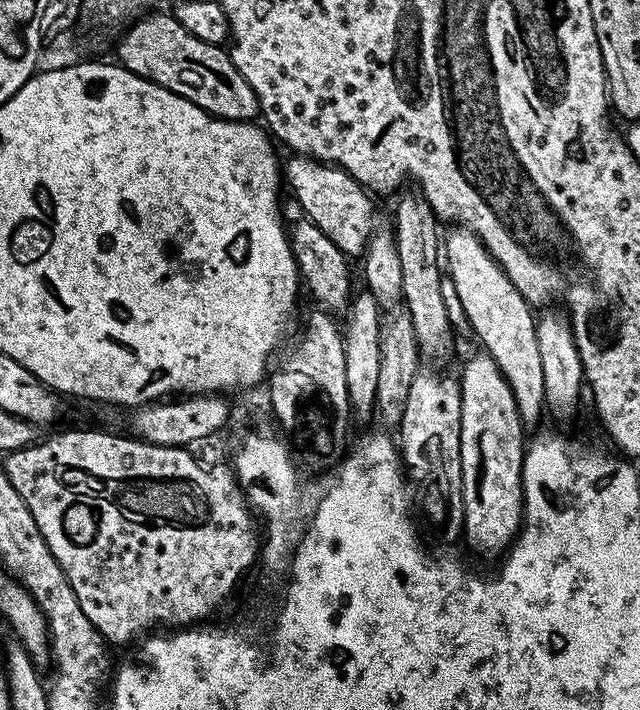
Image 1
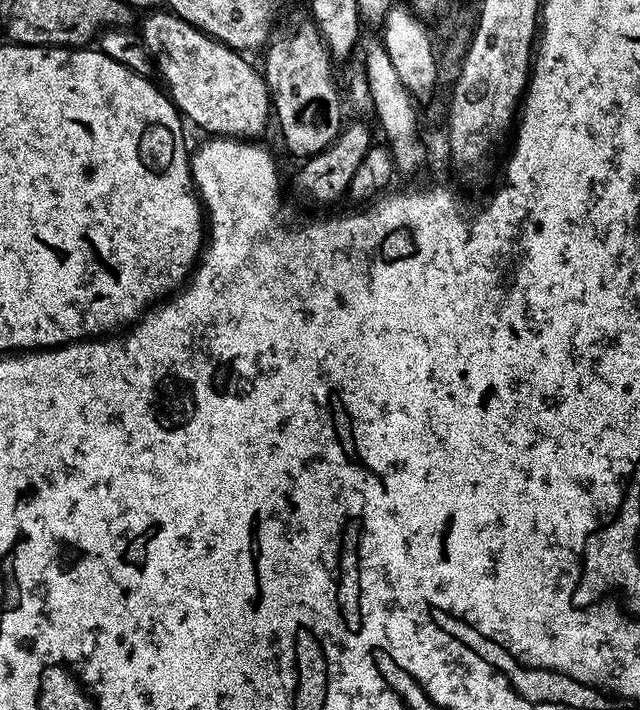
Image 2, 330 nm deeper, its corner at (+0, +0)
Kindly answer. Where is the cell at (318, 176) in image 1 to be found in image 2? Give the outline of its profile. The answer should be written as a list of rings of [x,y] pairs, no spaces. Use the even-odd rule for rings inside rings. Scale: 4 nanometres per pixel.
[[[152,10],[147,13],[142,27],[144,44],[148,47],[151,59],[160,67],[160,76],[164,79],[163,87],[176,111],[189,125],[197,124],[202,131],[216,138],[235,138],[237,140],[255,141],[260,138],[273,119],[272,93],[264,81],[261,69],[248,60],[243,60],[235,48],[227,48],[220,40],[215,40],[205,32],[200,32],[193,24],[178,18],[171,10]]]

